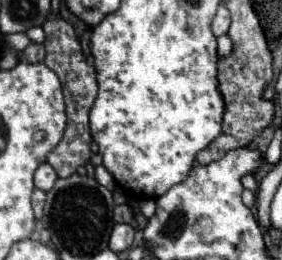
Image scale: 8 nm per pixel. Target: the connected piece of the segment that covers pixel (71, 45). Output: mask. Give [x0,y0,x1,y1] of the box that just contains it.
[43,18,97,178]

